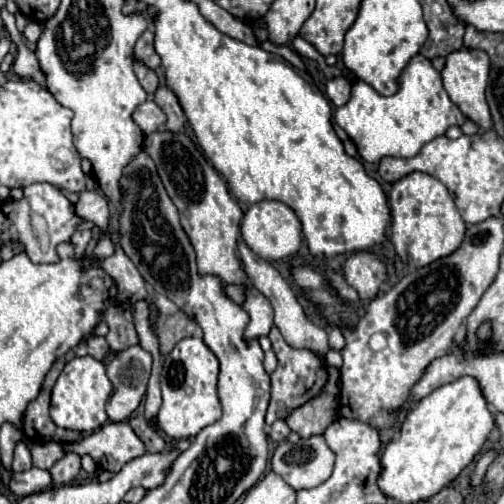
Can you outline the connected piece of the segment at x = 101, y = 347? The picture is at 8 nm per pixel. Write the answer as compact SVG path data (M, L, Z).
M96 336L96 338L86 338L82 344L76 346L78 356L92 356L96 360L104 360L104 356L110 352L110 346L106 338Z

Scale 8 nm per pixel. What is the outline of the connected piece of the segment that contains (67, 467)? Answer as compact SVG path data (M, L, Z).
M66 452L50 470L54 484L68 484L80 472L80 456L74 452Z

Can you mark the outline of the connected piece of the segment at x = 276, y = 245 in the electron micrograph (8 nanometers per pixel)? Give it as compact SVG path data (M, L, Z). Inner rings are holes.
M262 200L252 204L240 222L240 234L248 244L248 248L268 262L296 254L298 248L302 246L300 220L296 218L292 208L288 208L284 202L278 202L278 200Z

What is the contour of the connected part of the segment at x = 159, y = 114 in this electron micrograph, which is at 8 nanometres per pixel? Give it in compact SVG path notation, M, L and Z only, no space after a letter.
M146 100L136 108L134 120L144 134L150 134L150 132L156 132L162 124L166 124L166 114L158 104L154 104L154 100Z

